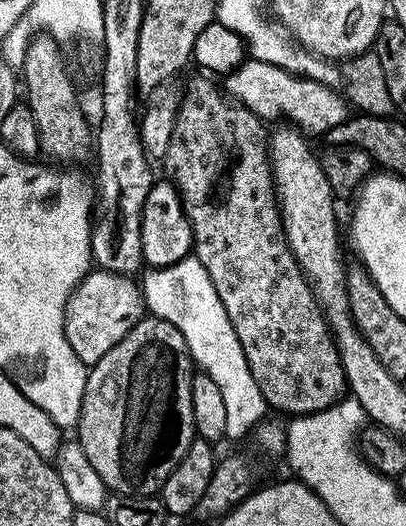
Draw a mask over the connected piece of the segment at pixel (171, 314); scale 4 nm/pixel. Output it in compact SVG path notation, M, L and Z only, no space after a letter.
M192 255L164 269L148 268L142 277L141 290L146 312L150 316L160 317L173 323L173 327L177 327L177 331L181 331L191 352L192 362L202 372L207 373L209 379L213 379L213 383L217 383L217 388L221 390L221 400L225 402L227 437L231 439L233 437L246 438L255 428L255 424L263 420L269 406L261 395L261 387L257 387L257 379L253 379L253 371L249 371L245 351L241 351L241 339L237 339L237 331L233 331L233 323L229 323L229 315L225 315L225 307L217 295L217 290L213 287L213 279L209 279L209 271L205 271L203 264Z

